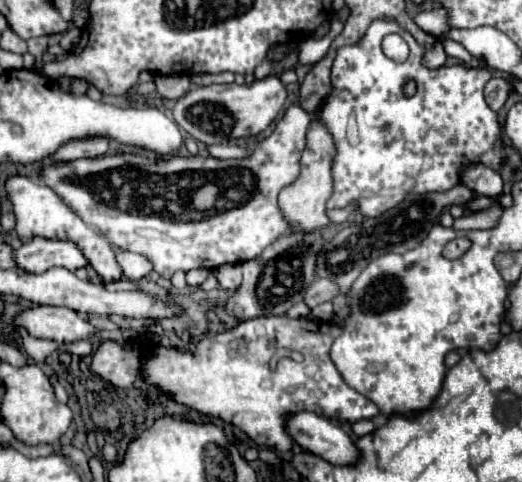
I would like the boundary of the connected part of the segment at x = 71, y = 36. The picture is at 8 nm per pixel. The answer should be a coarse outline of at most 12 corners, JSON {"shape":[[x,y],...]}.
{"shape":[[77,28],[61,34],[59,46],[63,50],[71,50],[79,42],[81,30]]}

